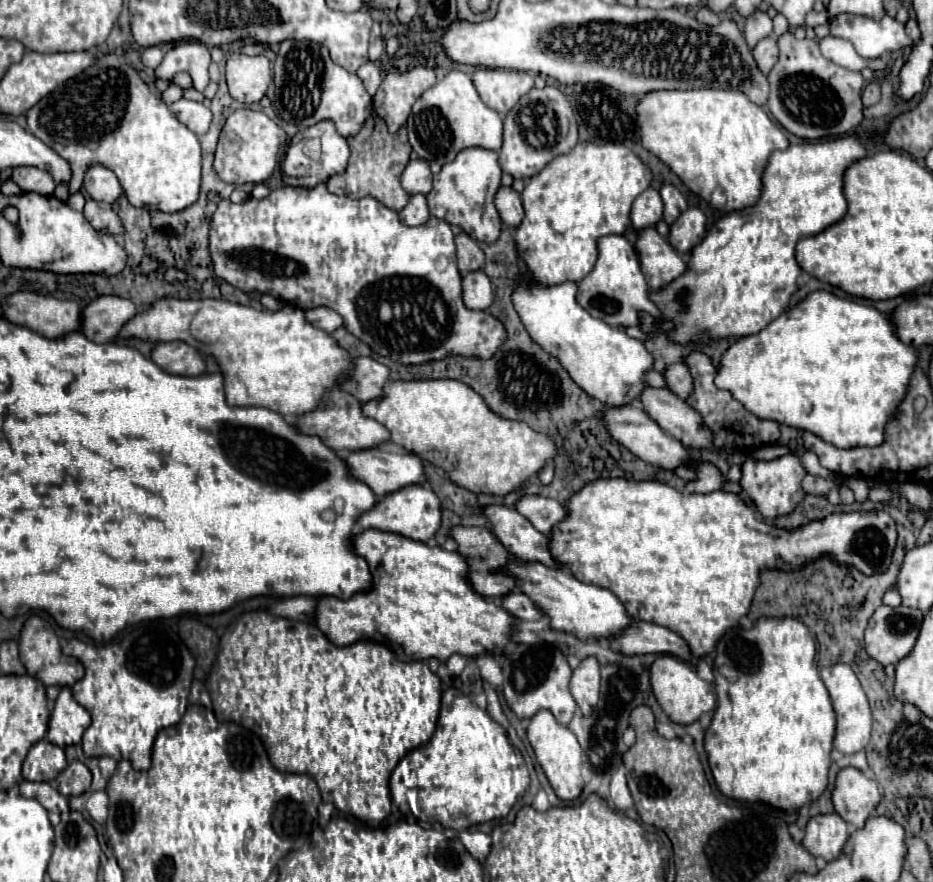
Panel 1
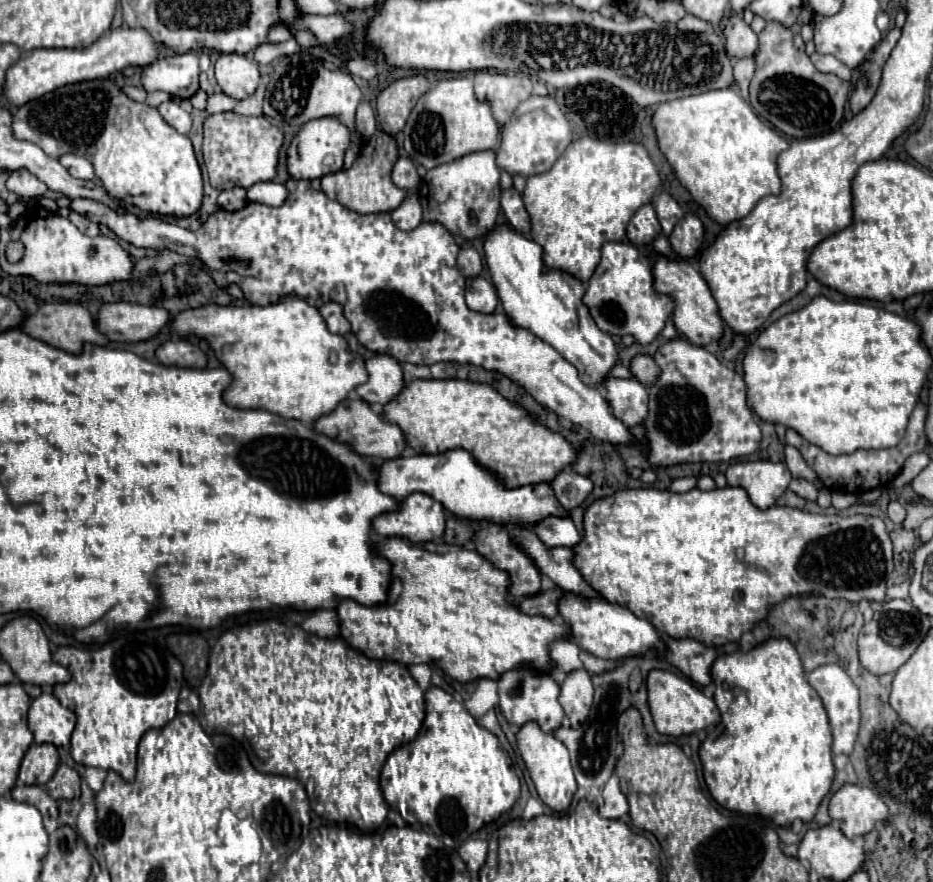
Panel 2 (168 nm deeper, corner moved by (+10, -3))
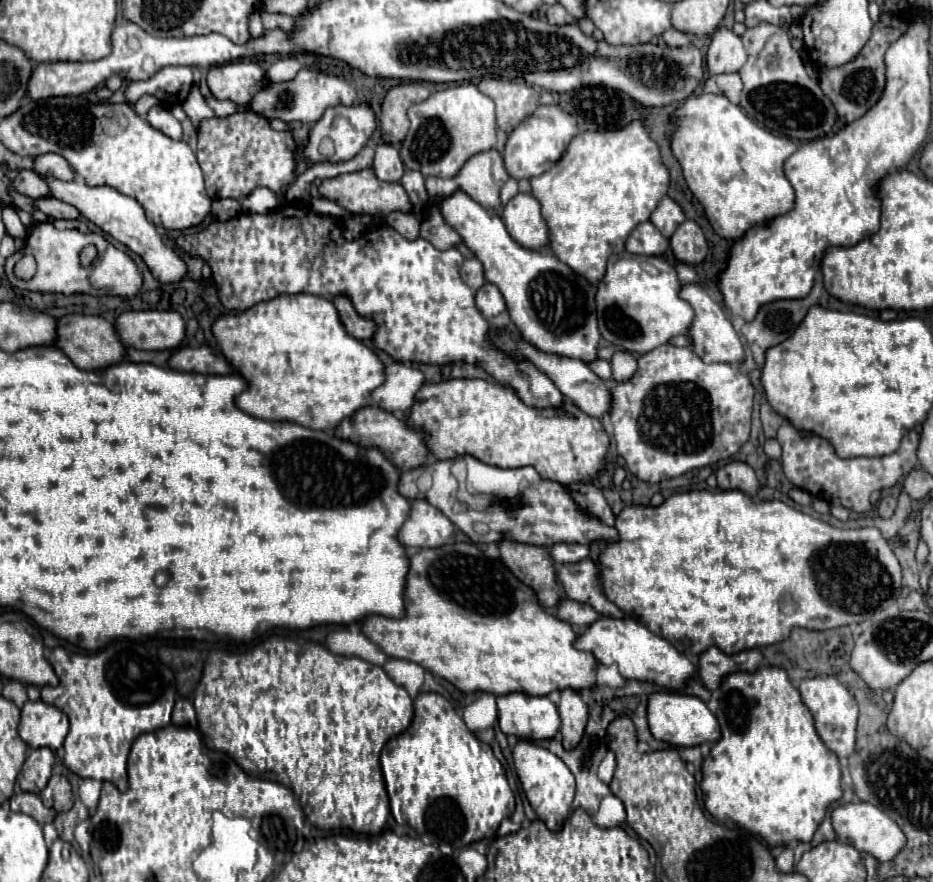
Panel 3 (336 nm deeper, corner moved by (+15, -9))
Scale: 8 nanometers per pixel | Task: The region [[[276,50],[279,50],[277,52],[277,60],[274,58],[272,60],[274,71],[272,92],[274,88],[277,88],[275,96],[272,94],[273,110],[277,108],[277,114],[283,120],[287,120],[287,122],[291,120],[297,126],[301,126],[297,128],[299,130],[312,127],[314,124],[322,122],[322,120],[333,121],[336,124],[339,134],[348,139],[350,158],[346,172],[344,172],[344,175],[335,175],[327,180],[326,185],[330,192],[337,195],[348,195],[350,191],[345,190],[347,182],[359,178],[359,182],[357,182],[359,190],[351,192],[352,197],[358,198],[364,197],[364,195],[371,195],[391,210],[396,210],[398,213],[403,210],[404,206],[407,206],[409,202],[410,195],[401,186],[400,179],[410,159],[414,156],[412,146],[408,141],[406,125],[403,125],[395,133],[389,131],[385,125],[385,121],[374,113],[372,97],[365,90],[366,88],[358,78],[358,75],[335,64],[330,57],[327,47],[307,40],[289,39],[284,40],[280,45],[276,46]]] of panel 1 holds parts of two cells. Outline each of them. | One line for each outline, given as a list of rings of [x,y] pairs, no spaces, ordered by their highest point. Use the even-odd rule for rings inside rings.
[[[284,40],[276,46],[277,60],[273,58],[273,110],[283,120],[295,122],[299,130],[312,127],[322,120],[333,121],[345,139],[356,137],[364,122],[374,113],[373,100],[363,82],[354,72],[333,62],[327,47],[307,40]]]
[[[372,113],[372,116],[369,116],[364,122],[359,134],[348,139],[348,143],[350,158],[346,172],[344,172],[344,175],[335,175],[327,180],[326,185],[330,192],[337,195],[348,195],[350,191],[345,190],[347,182],[359,178],[359,182],[357,182],[359,190],[351,192],[352,197],[358,198],[371,195],[391,210],[396,210],[398,213],[403,210],[409,202],[410,195],[401,186],[400,179],[410,159],[414,156],[412,146],[408,141],[406,125],[399,128],[397,132],[392,133],[387,129],[385,121]]]

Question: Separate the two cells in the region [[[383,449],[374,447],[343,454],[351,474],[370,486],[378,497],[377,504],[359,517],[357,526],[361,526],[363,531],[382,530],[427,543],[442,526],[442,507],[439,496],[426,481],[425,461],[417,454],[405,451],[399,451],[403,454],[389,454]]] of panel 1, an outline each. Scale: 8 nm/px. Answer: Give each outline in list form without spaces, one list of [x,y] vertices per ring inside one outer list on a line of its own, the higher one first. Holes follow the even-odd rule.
[[[374,447],[365,450],[356,450],[356,452],[345,452],[343,459],[347,463],[349,471],[359,478],[359,480],[365,482],[367,486],[371,487],[373,493],[377,495],[378,499],[385,498],[405,486],[411,486],[414,484],[426,483],[425,473],[425,461],[417,454],[408,453],[405,451],[399,451],[403,454],[389,454],[389,452],[383,452],[383,447]]]
[[[429,483],[414,484],[405,486],[385,498],[378,499],[377,504],[371,510],[364,512],[359,517],[357,526],[361,526],[363,531],[368,529],[382,530],[427,543],[427,540],[434,538],[442,526],[441,510],[441,500],[435,491],[431,490]]]

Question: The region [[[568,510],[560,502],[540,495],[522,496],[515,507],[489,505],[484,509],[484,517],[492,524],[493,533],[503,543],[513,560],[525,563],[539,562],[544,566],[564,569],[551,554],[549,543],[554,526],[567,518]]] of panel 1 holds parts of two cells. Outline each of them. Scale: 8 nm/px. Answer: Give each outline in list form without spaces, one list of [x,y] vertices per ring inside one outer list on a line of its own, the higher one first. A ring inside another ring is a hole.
[[[540,495],[522,496],[514,508],[545,536],[551,535],[553,527],[563,522],[568,514],[560,502]]]
[[[489,505],[484,509],[484,517],[492,524],[493,533],[512,555],[513,560],[539,562],[551,568],[564,569],[551,554],[550,537],[536,530],[514,507]]]

